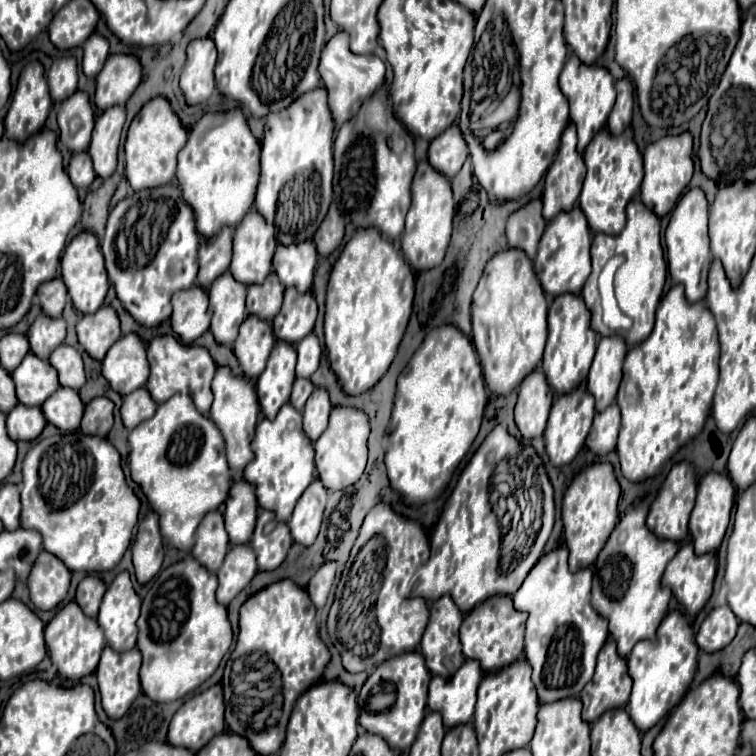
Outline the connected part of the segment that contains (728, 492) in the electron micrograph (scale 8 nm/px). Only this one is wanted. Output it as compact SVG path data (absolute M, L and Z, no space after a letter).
M709 471L699 481L695 507L693 507L693 513L691 513L691 519L689 519L689 533L691 533L693 547L695 547L697 555L701 555L705 551L717 551L717 547L721 545L723 535L727 531L727 525L729 525L733 499L735 499L735 485L733 485L733 481L731 481L729 475Z

